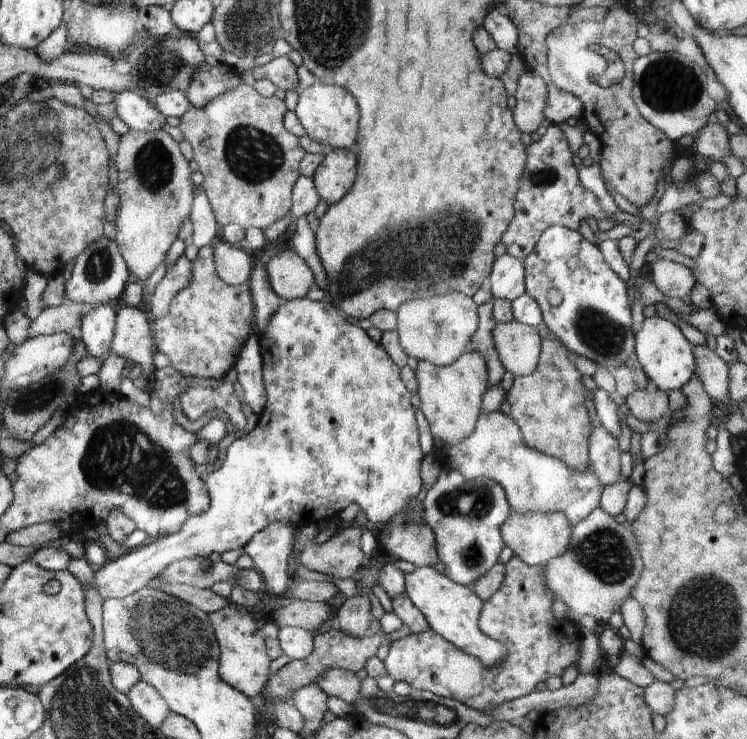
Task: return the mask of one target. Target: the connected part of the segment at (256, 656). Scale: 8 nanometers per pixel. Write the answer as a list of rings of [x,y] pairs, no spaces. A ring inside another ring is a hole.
[[[228,603],[223,609],[208,614],[211,627],[219,642],[219,675],[232,688],[239,690],[249,699],[258,696],[271,678],[269,656],[263,635],[263,624],[244,608]]]

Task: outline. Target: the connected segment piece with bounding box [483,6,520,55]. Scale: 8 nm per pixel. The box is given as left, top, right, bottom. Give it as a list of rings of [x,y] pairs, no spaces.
[[[496,6],[486,15],[483,27],[491,34],[498,49],[511,55],[517,52],[520,30],[509,17],[500,14]]]

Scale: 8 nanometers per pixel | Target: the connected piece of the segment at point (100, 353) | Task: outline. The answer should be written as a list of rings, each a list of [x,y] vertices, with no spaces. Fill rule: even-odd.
[[[97,304],[84,315],[79,337],[88,356],[104,360],[111,353],[111,342],[115,333],[114,309],[106,304]]]

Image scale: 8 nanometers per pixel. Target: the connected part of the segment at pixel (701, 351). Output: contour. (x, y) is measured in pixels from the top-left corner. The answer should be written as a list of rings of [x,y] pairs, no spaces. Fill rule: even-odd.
[[[694,345],[691,349],[695,358],[695,373],[700,377],[710,398],[717,405],[731,404],[727,363],[707,345]]]

